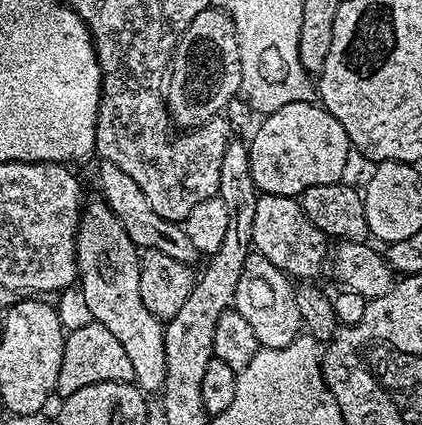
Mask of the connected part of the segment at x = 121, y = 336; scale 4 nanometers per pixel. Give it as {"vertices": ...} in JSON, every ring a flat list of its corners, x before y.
{"vertices":[[95,201,95,203,87,202,85,204,82,218,78,221,76,253,78,254,76,283,82,288,94,322,104,325,104,329,108,329,108,333,112,333,112,337,116,337,116,341,120,341,120,345,124,345,124,350,132,361,133,382,146,393,161,392,166,376,164,323,152,313,148,313,148,308,144,305,144,297,140,297,140,273,142,269,139,248,135,247,134,242,128,237,128,233,124,233,124,225,120,225,120,221,114,216,107,203]]}

